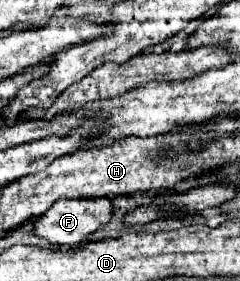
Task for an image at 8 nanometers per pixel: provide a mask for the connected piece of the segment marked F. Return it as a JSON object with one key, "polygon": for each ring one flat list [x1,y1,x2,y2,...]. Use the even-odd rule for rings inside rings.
{"polygon":[[106,198,58,200,58,202,54,202,54,206,46,214,42,214,38,218,32,218,32,226,34,226,34,234,38,238,44,238,44,240,48,240,50,244,56,244,56,246,74,248,86,236,90,236,94,230,98,230,100,226,108,224,110,218,112,218,112,204]]}

